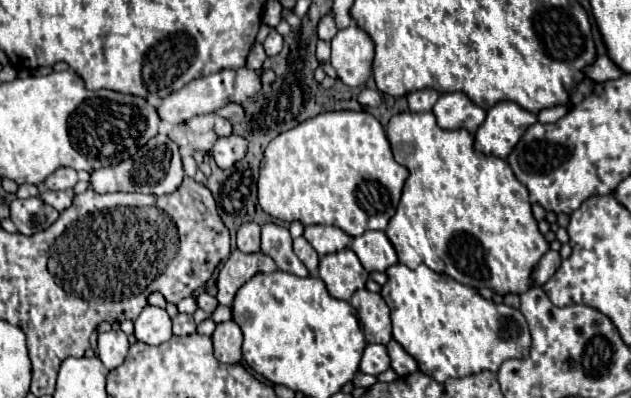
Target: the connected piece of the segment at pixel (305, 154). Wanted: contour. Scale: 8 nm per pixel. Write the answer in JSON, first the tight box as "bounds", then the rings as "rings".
{"bounds":[257,110,409,236],"rings":[[[343,110],[343,112],[325,112],[325,114],[319,114],[315,118],[309,118],[301,124],[297,124],[295,128],[279,134],[275,140],[269,142],[269,146],[265,148],[265,158],[261,162],[261,170],[259,170],[259,182],[257,182],[257,188],[259,188],[259,204],[261,208],[271,214],[273,218],[279,218],[279,220],[285,220],[285,222],[293,222],[293,220],[299,220],[301,224],[325,224],[325,226],[335,226],[335,228],[341,228],[345,234],[349,236],[361,236],[363,232],[367,230],[385,230],[389,220],[393,218],[395,210],[397,210],[397,204],[399,204],[399,198],[401,198],[401,190],[403,190],[403,184],[409,176],[409,170],[401,164],[395,162],[393,154],[391,154],[391,146],[389,146],[389,140],[387,140],[387,134],[385,134],[385,128],[381,126],[381,122],[371,116],[369,112],[351,112],[351,110]]]}

